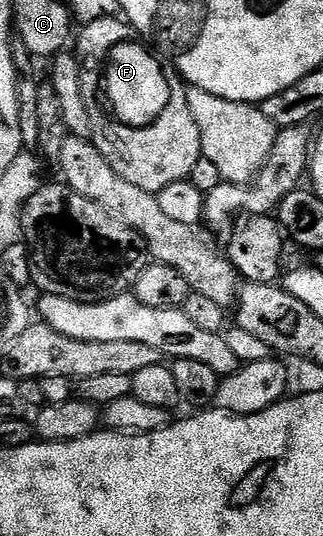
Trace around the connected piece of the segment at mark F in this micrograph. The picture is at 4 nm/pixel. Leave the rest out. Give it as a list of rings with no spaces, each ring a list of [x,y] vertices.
[[[145,40],[141,41],[136,47],[118,47],[114,51],[114,55],[76,55],[78,65],[88,65],[88,69],[92,69],[92,73],[96,75],[96,87],[94,87],[94,97],[92,101],[96,103],[94,109],[88,111],[100,111],[108,121],[112,121],[114,125],[122,123],[122,127],[126,125],[130,131],[138,129],[142,123],[156,119],[156,115],[164,115],[166,111],[170,111],[174,93],[178,87],[188,87],[182,73],[172,67],[172,63],[164,63],[157,53],[153,52]]]

